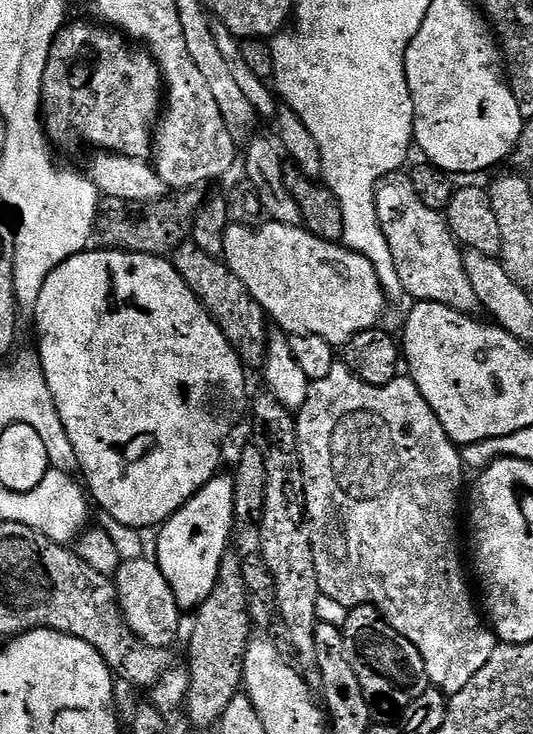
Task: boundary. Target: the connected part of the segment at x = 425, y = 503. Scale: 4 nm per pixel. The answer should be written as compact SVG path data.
M343 362L336 363L326 374L326 378L318 378L308 385L306 402L295 413L296 433L298 434L298 454L304 467L304 510L308 521L308 533L312 539L314 554L314 570L318 574L318 586L325 597L328 596L344 610L359 608L362 604L371 604L383 614L384 621L402 638L406 638L422 654L422 662L426 666L428 683L439 688L445 694L462 690L486 662L490 662L490 654L498 647L495 631L486 623L485 617L476 613L476 604L472 601L472 592L468 589L468 576L464 573L464 564L460 561L460 491L464 488L466 469L460 457L460 448L452 443L446 434L442 422L430 410L426 398L418 390L418 386L407 375L397 375L395 380L382 386L368 384L358 378L355 372Z

